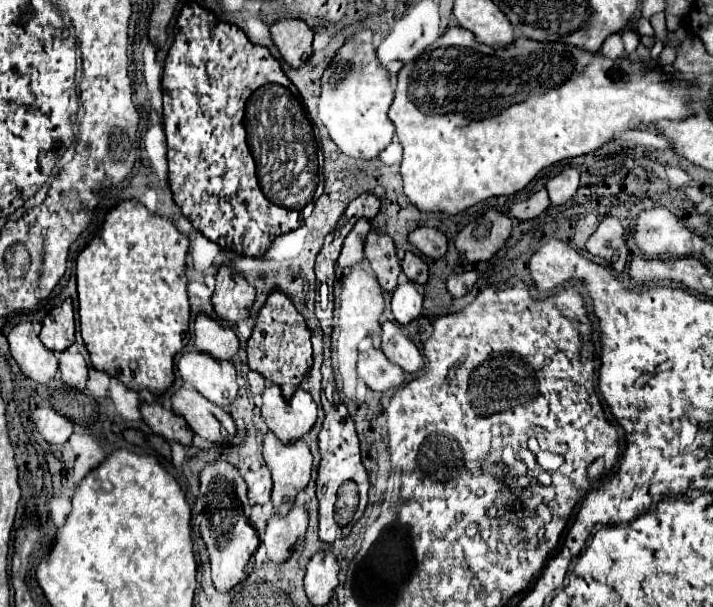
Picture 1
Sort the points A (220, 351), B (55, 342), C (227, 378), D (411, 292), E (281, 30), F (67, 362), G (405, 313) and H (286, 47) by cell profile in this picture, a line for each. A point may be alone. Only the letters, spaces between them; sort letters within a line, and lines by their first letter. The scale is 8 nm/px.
A
B
C
D G
E H
F

